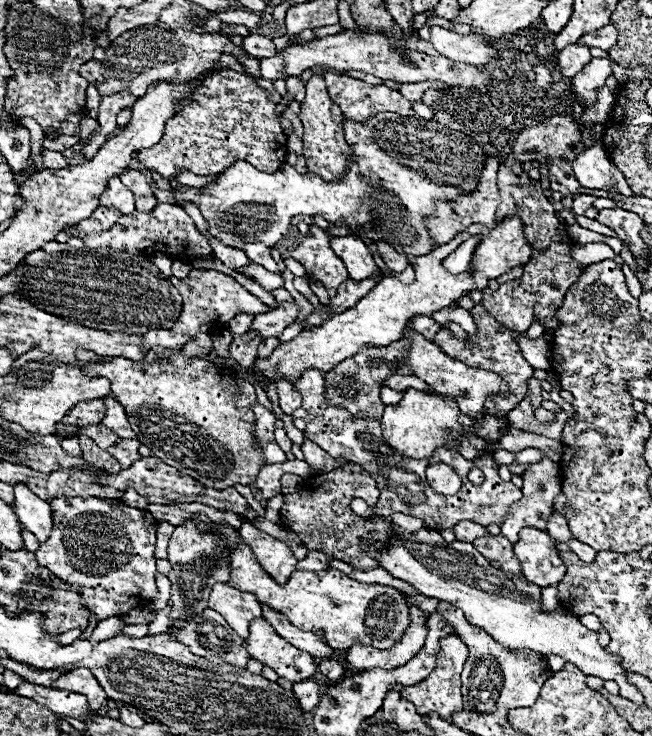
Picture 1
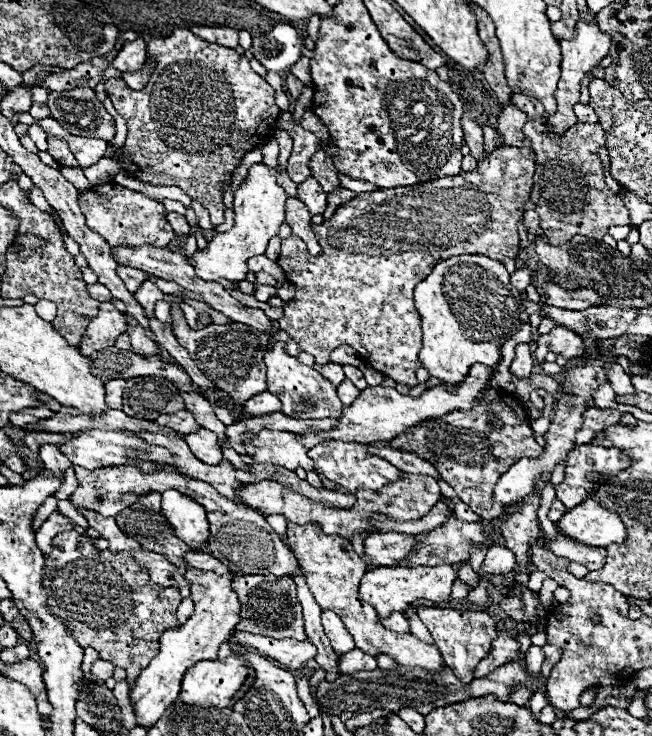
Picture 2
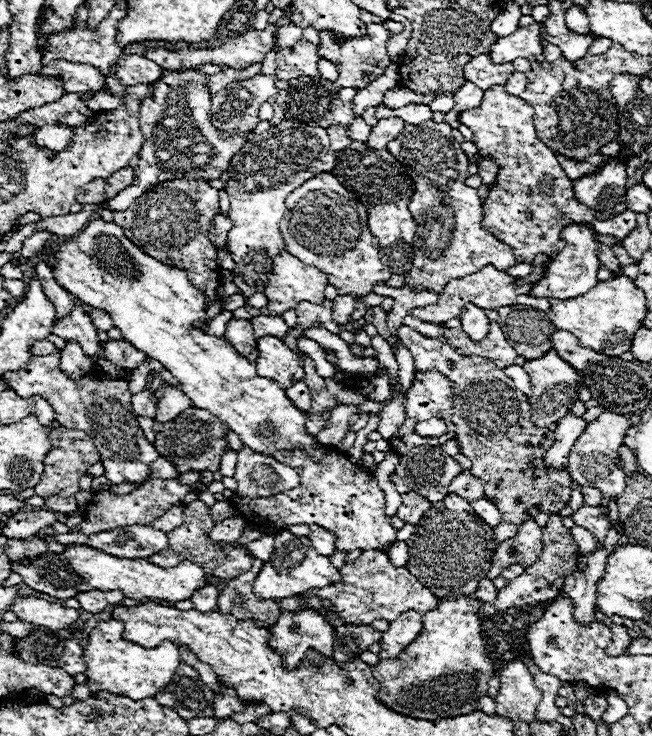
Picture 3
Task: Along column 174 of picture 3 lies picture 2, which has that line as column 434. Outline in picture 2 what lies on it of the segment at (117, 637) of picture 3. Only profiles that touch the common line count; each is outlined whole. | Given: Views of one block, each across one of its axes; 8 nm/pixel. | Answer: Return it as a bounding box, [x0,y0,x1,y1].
[284,522,444,670]

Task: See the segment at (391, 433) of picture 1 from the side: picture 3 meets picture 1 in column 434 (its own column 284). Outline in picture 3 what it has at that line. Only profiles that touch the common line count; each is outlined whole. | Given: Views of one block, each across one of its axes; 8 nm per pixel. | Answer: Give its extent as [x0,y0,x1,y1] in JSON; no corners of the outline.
[54,218,316,456]

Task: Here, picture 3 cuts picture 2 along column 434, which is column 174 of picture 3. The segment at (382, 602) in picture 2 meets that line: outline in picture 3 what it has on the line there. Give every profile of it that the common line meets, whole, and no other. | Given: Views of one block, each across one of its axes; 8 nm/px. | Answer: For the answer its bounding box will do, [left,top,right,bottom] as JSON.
[12,544,206,602]

